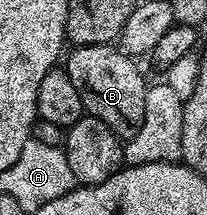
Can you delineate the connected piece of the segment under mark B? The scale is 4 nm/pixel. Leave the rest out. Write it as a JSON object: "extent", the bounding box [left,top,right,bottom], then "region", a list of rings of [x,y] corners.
{"extent":[66,44,149,140],"region":[[[112,44],[103,46],[78,46],[71,51],[66,69],[74,88],[82,96],[85,111],[91,117],[102,120],[116,137],[127,140],[142,128],[142,116],[146,112],[146,92],[149,83],[144,82],[133,59]]]}

